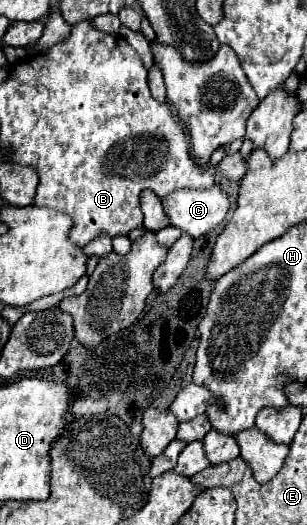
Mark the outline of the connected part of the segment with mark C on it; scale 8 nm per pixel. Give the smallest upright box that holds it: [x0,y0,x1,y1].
[161,188,229,238]

